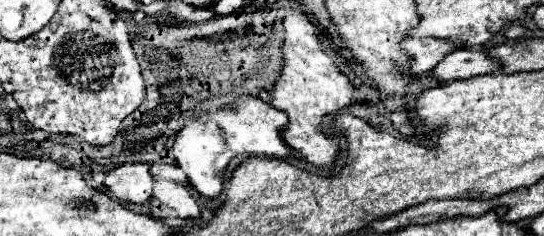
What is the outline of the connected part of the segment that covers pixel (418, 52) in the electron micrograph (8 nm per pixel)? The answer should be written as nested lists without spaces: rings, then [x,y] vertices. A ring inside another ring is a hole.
[[[405,39],[401,43],[401,49],[407,51],[409,59],[411,59],[411,71],[421,77],[423,73],[431,71],[443,53],[451,53],[457,47],[449,41],[441,41],[441,39]]]

